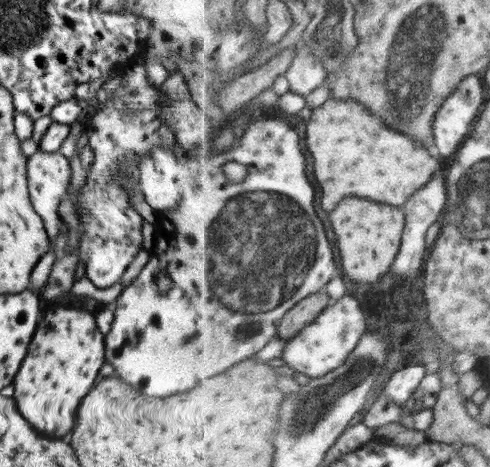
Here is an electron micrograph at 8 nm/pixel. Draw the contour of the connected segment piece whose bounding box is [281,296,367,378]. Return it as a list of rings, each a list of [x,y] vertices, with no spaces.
[[[345,296],[334,305],[329,304],[315,321],[288,340],[281,359],[294,371],[302,372],[310,378],[325,377],[345,364],[366,332],[367,322],[361,310],[361,302],[353,296]]]

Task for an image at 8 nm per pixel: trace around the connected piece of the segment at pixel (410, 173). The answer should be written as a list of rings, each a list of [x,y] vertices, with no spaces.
[[[332,98],[312,110],[309,152],[315,160],[313,168],[317,182],[323,188],[321,202],[327,212],[335,210],[347,196],[369,198],[403,208],[407,200],[441,170],[441,158],[433,156],[419,140],[387,128],[383,118],[351,100]]]

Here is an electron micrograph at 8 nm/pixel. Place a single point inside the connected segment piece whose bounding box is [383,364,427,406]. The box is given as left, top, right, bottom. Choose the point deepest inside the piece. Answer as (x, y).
(402, 385)

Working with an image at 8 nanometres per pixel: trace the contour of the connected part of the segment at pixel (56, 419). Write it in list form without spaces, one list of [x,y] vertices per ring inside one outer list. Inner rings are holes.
[[[55,308],[39,318],[30,344],[14,375],[12,398],[18,414],[38,434],[66,439],[73,429],[75,408],[93,386],[103,366],[104,336],[95,325],[93,314],[85,310]]]

